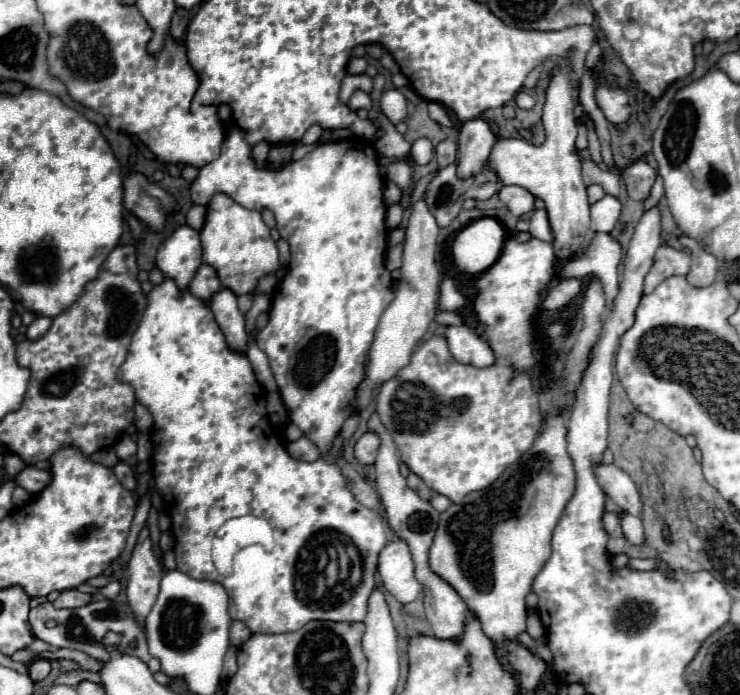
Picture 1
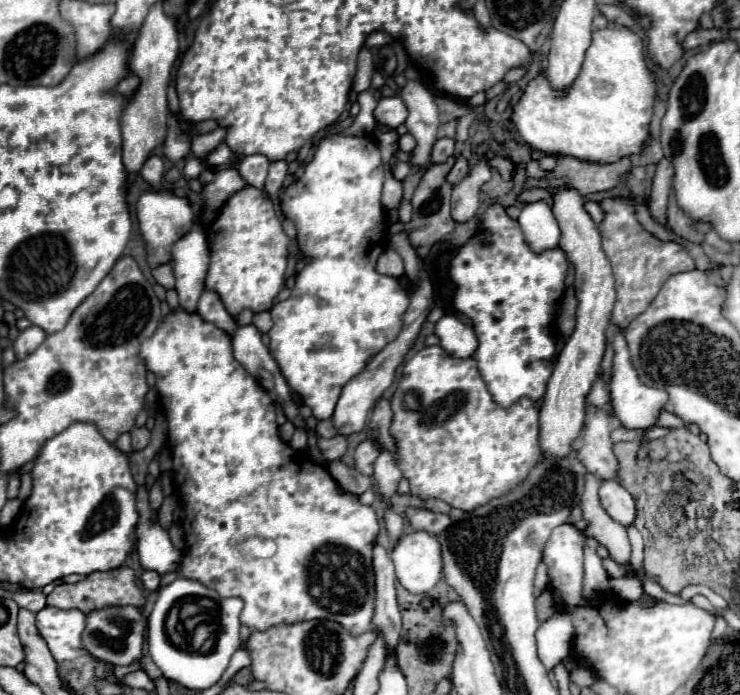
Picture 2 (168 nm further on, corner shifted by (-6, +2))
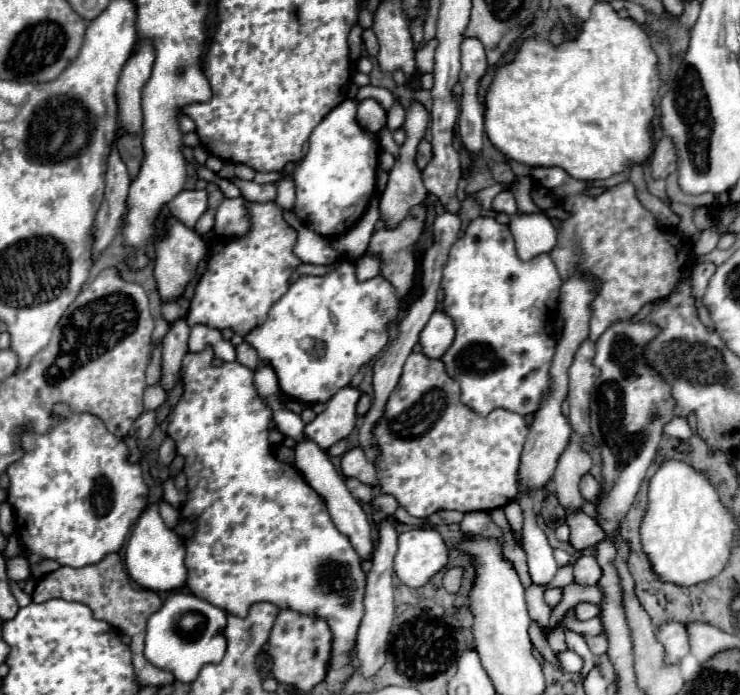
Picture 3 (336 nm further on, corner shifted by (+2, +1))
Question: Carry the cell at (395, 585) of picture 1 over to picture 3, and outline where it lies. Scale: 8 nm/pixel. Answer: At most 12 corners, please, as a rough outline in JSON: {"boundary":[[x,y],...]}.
{"boundary":[[433,529],[399,535],[395,575],[423,587],[447,563]]}

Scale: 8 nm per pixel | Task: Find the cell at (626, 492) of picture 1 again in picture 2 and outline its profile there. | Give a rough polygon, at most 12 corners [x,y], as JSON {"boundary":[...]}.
{"boundary":[[589,406],[575,456],[593,476],[619,482],[607,410]]}

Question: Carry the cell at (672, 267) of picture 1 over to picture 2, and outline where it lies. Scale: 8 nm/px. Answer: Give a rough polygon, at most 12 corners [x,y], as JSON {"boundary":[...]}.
{"boundary":[[623,198],[599,202],[613,266],[611,322],[627,328],[673,274],[693,270],[681,244],[659,240]]}

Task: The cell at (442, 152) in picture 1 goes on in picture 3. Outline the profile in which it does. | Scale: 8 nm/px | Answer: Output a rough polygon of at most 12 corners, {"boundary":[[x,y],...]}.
{"boundary":[[421,141],[417,167],[425,169],[433,157],[431,143]]}

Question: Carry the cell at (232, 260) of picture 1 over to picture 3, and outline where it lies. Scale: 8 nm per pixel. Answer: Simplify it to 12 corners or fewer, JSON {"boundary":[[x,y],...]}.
{"boundary":[[245,201],[209,239],[187,323],[247,335],[285,295],[297,231]]}

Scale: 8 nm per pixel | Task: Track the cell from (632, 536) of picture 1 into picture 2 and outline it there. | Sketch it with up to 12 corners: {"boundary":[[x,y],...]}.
{"boundary":[[603,480],[599,500],[619,524],[635,520],[633,496],[615,480]]}

